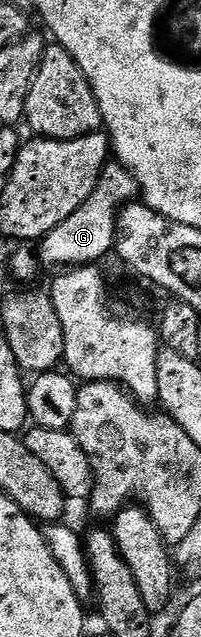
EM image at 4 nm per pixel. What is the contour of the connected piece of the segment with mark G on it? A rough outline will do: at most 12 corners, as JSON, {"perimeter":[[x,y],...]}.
{"perimeter":[[106,162],[91,196],[40,239],[45,268],[112,255],[133,174]]}

